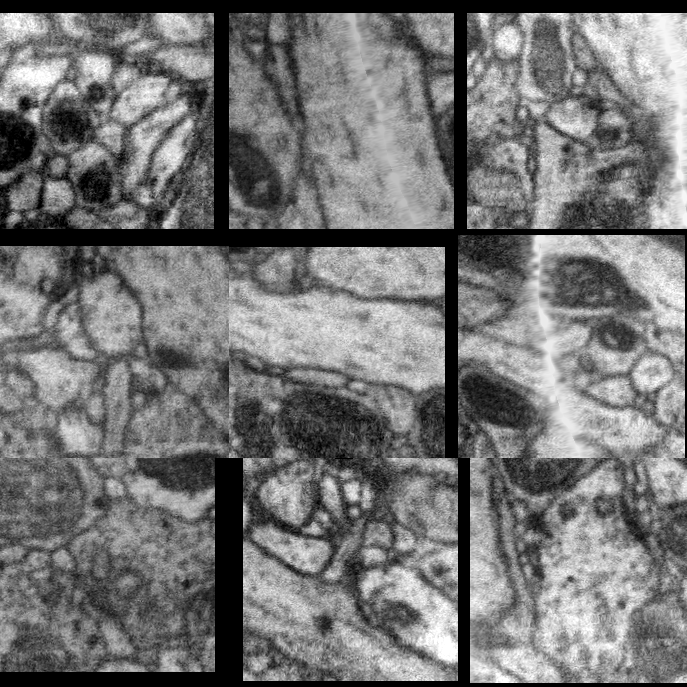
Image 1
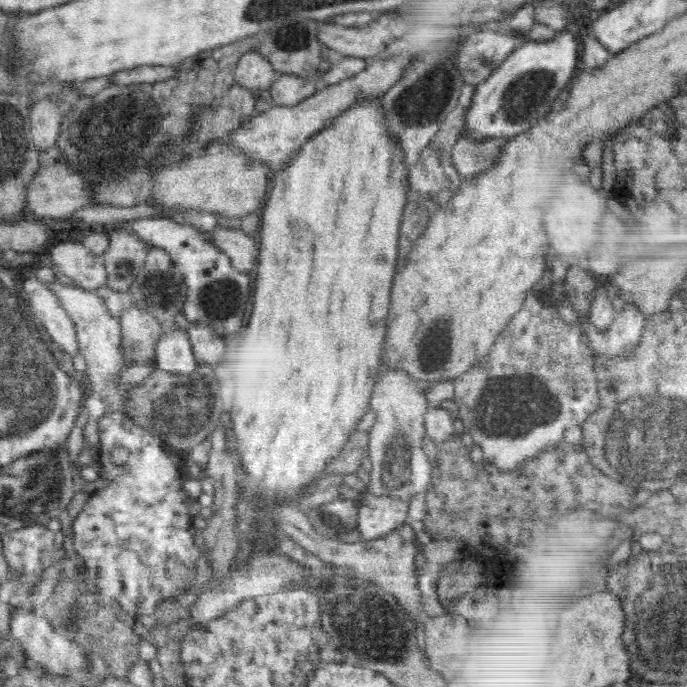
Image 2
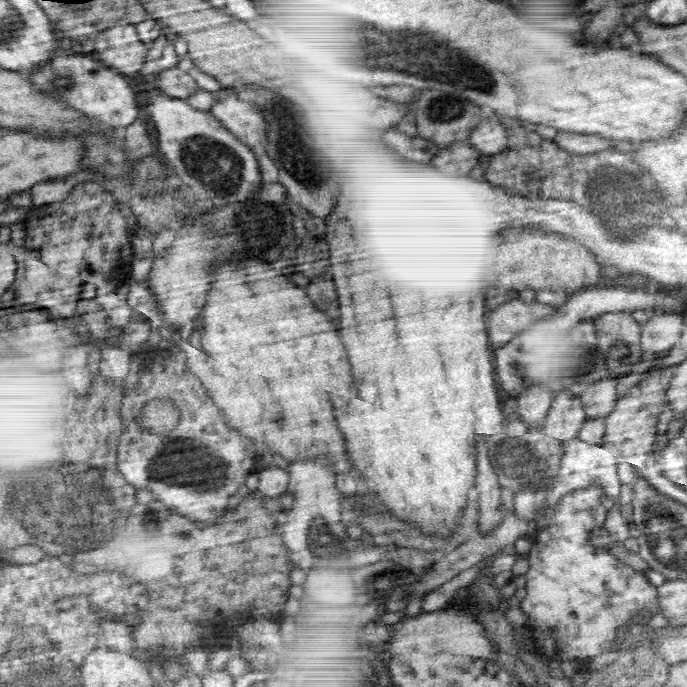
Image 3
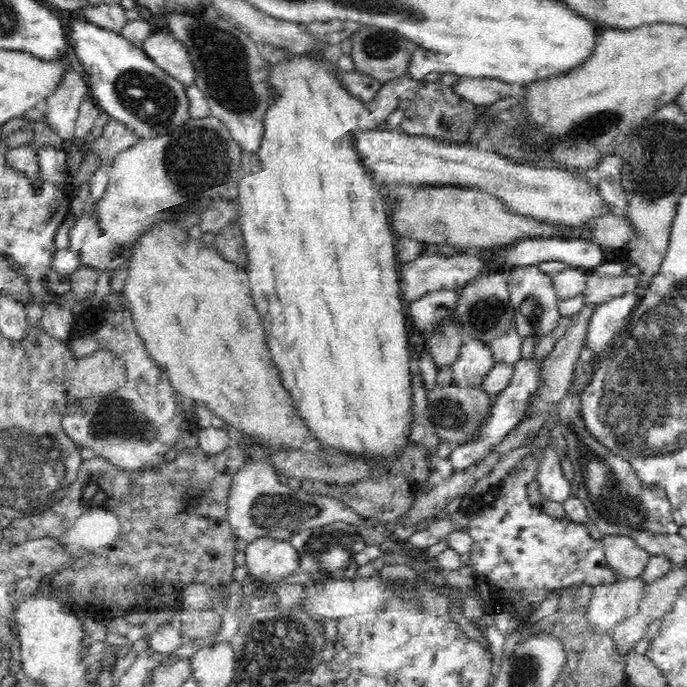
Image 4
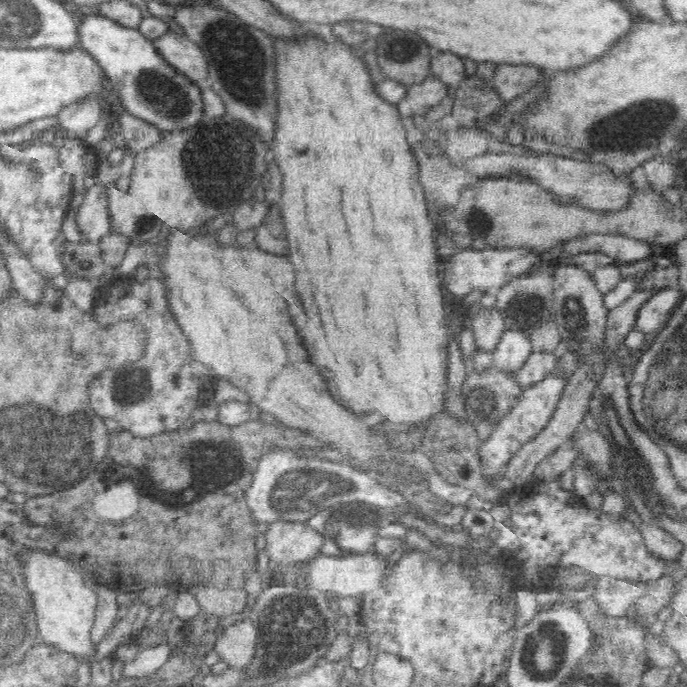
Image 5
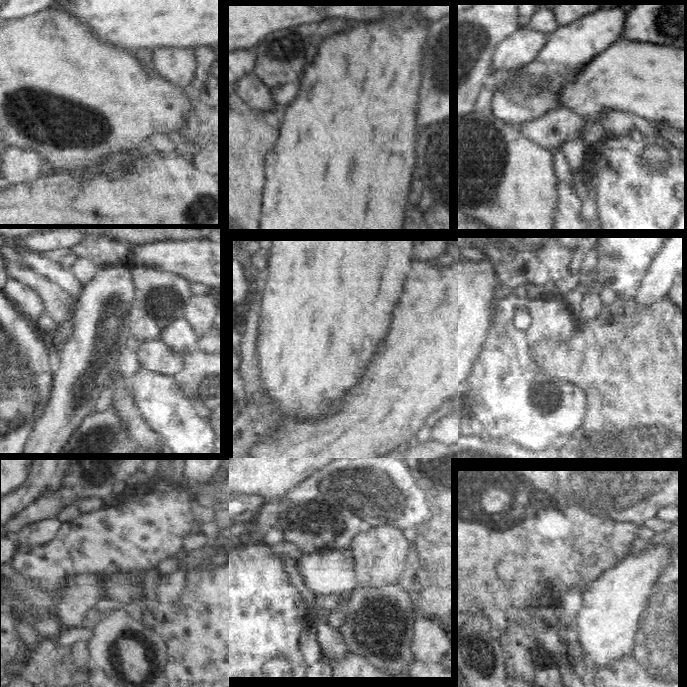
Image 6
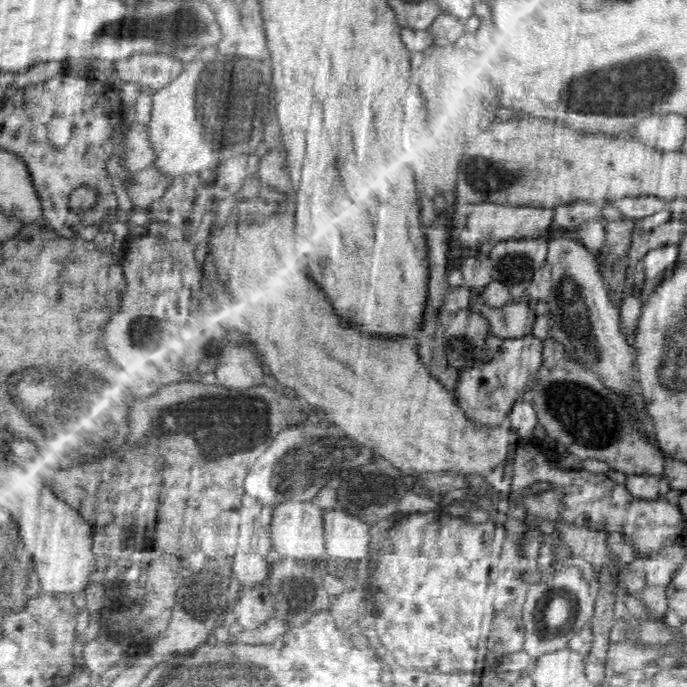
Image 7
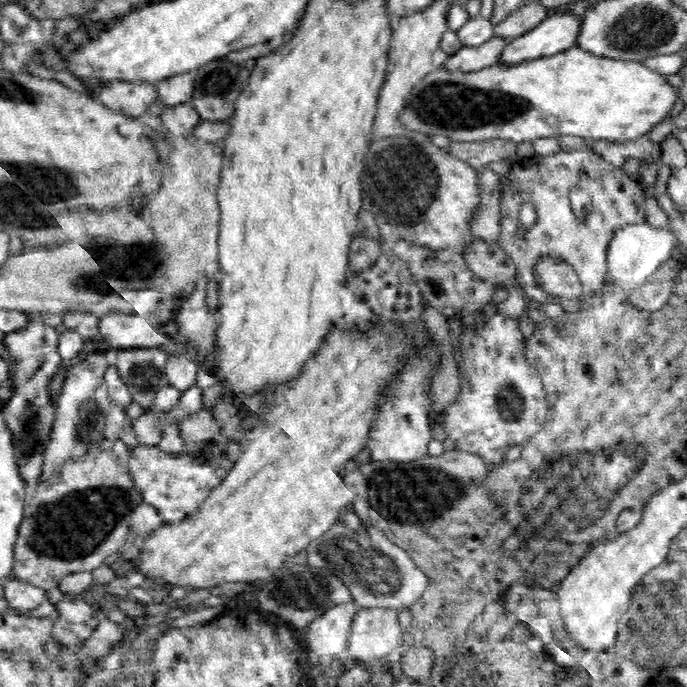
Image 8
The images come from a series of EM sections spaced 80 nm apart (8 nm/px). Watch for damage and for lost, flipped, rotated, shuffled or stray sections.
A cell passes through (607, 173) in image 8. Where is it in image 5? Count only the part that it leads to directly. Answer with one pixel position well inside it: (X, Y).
(30, 202)

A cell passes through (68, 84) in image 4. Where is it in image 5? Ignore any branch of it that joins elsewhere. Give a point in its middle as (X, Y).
(74, 121)

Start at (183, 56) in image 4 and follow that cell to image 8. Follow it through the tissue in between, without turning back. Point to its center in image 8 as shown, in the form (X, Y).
(468, 59)

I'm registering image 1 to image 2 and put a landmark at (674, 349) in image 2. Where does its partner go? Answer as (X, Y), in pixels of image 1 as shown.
(27, 444)

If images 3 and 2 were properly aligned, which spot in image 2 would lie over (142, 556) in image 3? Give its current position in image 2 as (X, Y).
(571, 495)

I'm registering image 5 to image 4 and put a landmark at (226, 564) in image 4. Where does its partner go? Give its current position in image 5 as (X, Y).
(247, 538)

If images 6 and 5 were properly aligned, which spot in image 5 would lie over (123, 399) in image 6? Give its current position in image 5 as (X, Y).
(563, 411)

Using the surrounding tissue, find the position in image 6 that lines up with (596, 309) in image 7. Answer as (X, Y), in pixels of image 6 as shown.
(83, 347)

